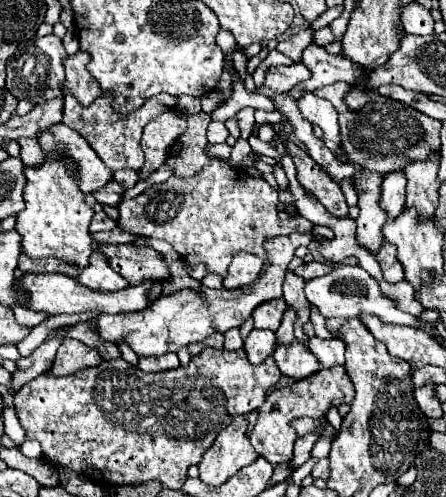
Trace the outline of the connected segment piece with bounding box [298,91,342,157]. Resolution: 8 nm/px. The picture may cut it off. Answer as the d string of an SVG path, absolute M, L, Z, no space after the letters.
M306 91L298 99L298 107L300 107L302 115L312 125L320 125L322 127L326 147L340 157L342 151L340 151L340 139L338 139L338 113L330 105L330 101L314 95L312 91Z

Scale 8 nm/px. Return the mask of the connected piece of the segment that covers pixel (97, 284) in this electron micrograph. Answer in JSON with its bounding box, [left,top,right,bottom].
[78,251,128,291]

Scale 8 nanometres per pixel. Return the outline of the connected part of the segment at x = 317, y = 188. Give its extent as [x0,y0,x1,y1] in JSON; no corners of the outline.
[274,135,348,217]

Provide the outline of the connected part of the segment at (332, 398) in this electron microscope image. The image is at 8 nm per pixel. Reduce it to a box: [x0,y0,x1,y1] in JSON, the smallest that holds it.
[250,365,354,465]

